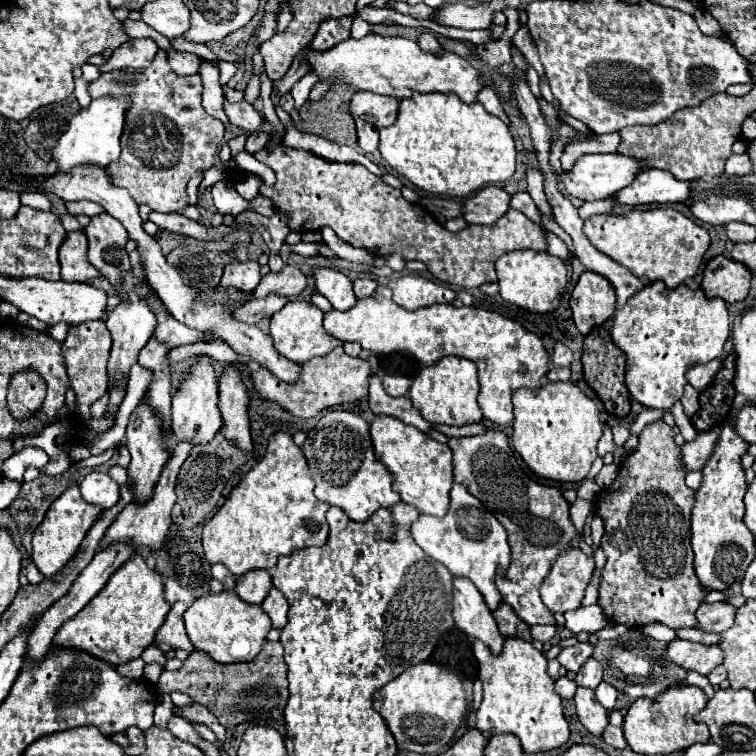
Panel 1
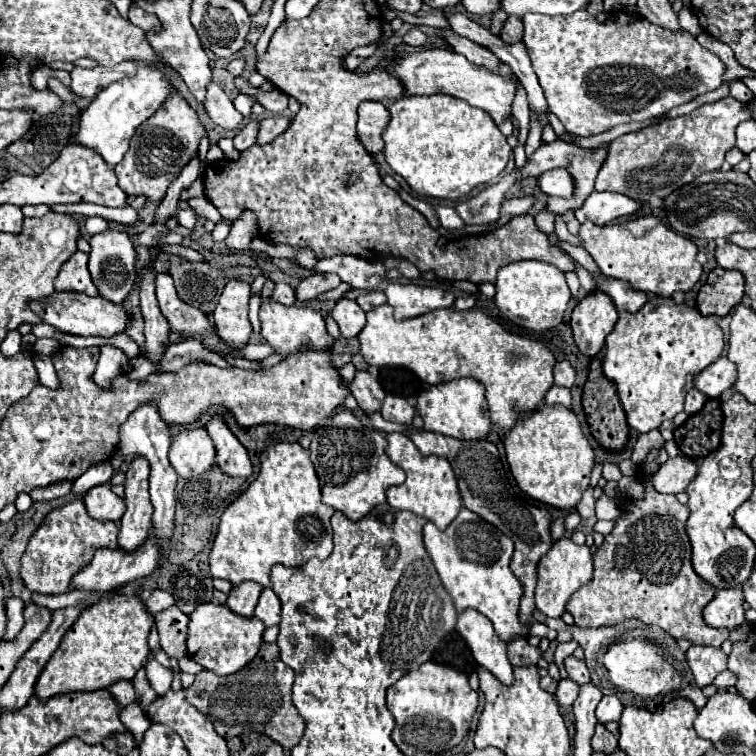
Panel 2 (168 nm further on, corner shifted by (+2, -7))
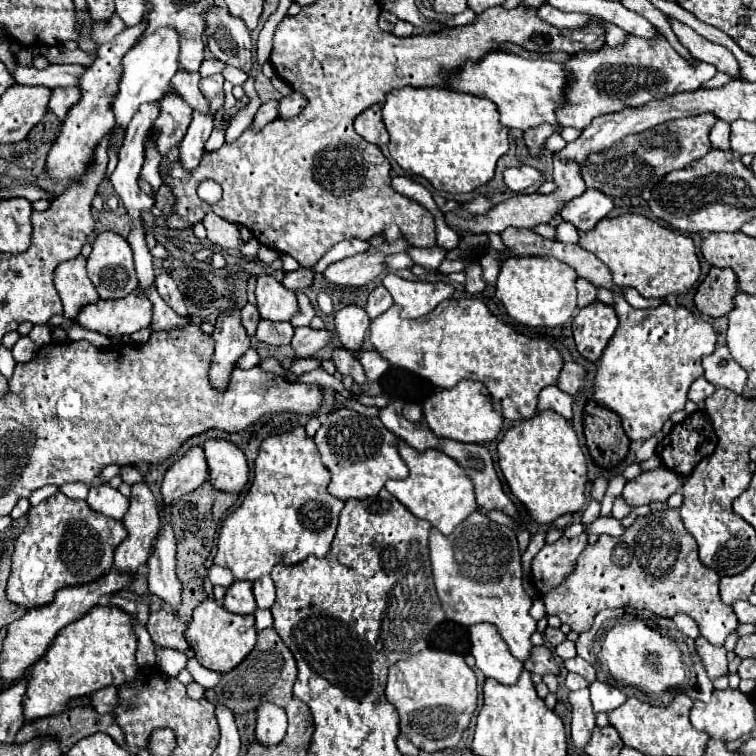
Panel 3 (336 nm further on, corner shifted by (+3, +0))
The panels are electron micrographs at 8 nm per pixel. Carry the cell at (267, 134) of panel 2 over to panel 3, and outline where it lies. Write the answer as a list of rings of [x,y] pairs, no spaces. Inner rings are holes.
[[[292,92],[290,96],[286,96],[278,102],[278,118],[294,118],[300,114],[300,110],[304,106],[306,106],[304,96],[298,92]]]

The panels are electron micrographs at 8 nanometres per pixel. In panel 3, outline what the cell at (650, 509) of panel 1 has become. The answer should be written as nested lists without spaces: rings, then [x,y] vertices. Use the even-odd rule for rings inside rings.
[[[666,508],[658,514],[638,516],[618,538],[602,534],[596,544],[588,544],[578,558],[576,570],[542,600],[546,614],[556,614],[578,634],[590,630],[600,610],[630,606],[650,610],[662,618],[688,614],[700,626],[700,636],[714,646],[724,646],[738,618],[730,606],[722,604],[718,582],[720,576],[700,564],[696,540],[684,528],[678,508]]]

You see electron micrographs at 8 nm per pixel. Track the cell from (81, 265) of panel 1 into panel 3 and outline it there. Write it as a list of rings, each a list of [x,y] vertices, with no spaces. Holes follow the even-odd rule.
[[[76,256],[74,260],[60,264],[54,272],[54,282],[60,294],[60,300],[64,304],[64,318],[68,320],[74,320],[74,316],[84,304],[90,304],[100,298],[94,284],[90,282],[86,274],[84,256]]]

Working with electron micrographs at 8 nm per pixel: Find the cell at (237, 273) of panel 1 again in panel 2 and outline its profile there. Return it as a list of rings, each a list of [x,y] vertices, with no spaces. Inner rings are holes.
[[[231,279],[225,285],[217,309],[213,313],[215,333],[233,351],[243,349],[249,343],[251,335],[251,323],[247,317],[249,293],[251,293],[249,283],[241,279]]]

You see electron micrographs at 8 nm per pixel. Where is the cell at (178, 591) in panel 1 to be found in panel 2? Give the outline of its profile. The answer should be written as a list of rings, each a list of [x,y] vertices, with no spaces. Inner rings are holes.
[[[159,589],[151,591],[149,599],[145,599],[145,607],[149,609],[149,613],[151,613],[151,615],[155,615],[157,611],[169,609],[173,603],[175,603],[175,601],[173,601],[173,597],[171,597],[169,593],[165,593],[165,591],[159,591]]]

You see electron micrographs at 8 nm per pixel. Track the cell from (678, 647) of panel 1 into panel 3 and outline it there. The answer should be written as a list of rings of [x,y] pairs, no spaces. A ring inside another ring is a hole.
[[[696,638],[696,652],[702,660],[702,666],[710,680],[716,680],[726,674],[728,660],[726,660],[726,648],[724,646],[712,646],[706,638]]]

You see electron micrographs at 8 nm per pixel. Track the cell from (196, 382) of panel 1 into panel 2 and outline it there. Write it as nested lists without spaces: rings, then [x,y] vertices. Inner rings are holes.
[[[187,429],[179,433],[169,451],[169,463],[181,479],[197,479],[215,463],[215,447],[205,429]]]

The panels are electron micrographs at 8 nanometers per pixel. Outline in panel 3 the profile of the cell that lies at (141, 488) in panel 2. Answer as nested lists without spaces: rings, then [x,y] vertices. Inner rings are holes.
[[[146,482],[132,484],[130,508],[122,518],[128,538],[118,544],[114,554],[114,566],[122,572],[136,574],[142,564],[146,564],[152,548],[152,540],[158,534],[158,508],[156,498]]]

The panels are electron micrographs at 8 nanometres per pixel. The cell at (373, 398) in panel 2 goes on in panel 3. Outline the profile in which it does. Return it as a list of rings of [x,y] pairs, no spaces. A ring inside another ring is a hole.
[[[342,348],[342,350],[336,350],[336,352],[332,354],[332,360],[334,360],[338,372],[340,372],[342,376],[350,376],[350,378],[354,380],[354,384],[358,384],[360,388],[368,382],[362,364],[360,364],[354,356],[350,356],[348,350],[344,350],[344,348]]]

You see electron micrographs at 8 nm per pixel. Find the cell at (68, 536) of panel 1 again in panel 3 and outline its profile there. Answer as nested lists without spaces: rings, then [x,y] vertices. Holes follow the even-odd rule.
[[[58,492],[56,496],[44,500],[42,504],[28,510],[28,526],[18,536],[14,554],[12,554],[12,572],[8,578],[8,600],[12,600],[18,606],[24,608],[36,608],[44,606],[54,600],[54,592],[72,586],[72,584],[86,584],[102,576],[114,558],[114,546],[118,546],[126,538],[126,528],[120,520],[106,518],[104,514],[98,514],[90,510],[90,506],[84,500],[72,500]]]

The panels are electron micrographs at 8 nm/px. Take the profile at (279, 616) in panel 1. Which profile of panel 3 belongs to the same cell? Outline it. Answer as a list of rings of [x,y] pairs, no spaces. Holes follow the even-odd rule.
[[[262,576],[260,580],[254,582],[254,596],[256,596],[256,604],[260,610],[272,608],[274,598],[276,598],[276,588],[270,576]]]

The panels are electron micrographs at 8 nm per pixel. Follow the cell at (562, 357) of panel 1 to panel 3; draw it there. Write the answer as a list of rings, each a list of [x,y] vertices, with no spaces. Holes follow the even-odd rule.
[[[566,362],[562,366],[560,376],[558,376],[558,388],[574,396],[578,392],[578,388],[580,388],[582,378],[584,378],[584,368],[578,366],[576,362]]]

